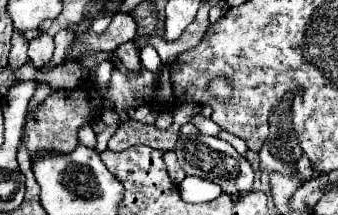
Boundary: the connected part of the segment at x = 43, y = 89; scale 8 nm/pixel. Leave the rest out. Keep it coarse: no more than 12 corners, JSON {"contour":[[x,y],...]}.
{"contour":[[42,82],[30,104],[26,114],[38,110],[38,106],[52,94],[52,88]]}

